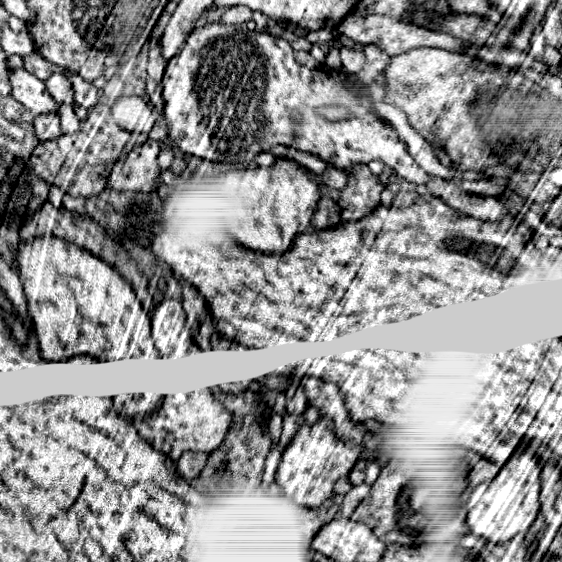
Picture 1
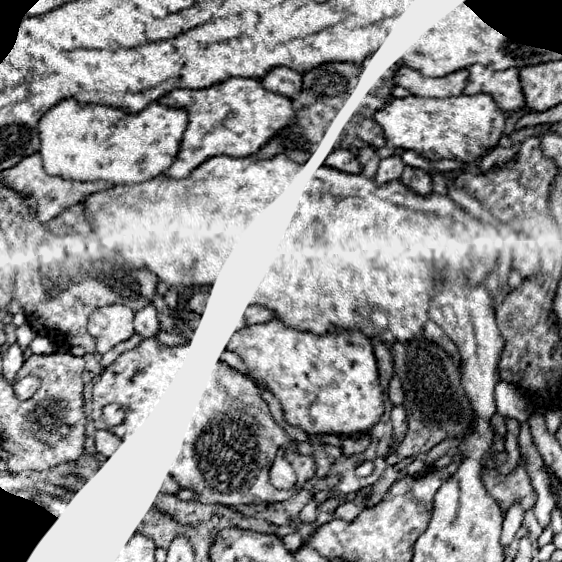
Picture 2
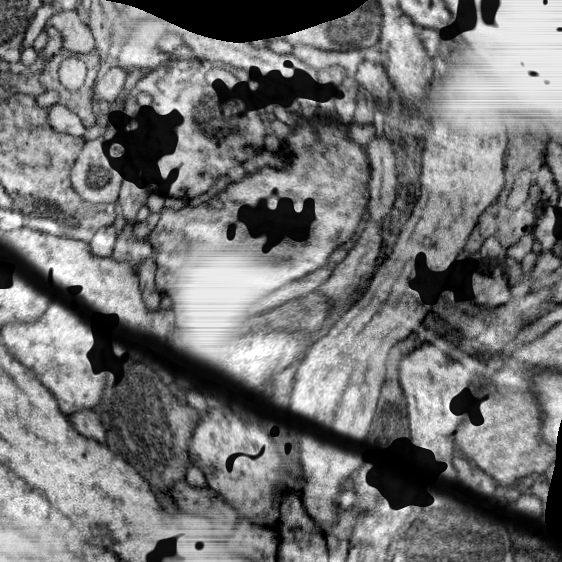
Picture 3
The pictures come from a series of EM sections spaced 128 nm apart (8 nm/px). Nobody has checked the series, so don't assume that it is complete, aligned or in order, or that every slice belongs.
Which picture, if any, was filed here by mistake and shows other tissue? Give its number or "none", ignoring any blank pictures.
none

